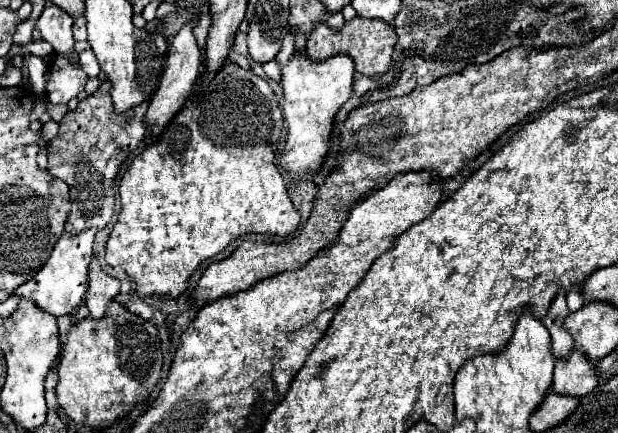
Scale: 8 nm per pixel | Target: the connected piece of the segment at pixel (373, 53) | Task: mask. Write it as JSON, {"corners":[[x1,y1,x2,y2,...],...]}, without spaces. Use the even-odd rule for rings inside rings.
{"corners":[[355,17,355,19,347,21,343,25,343,29,339,29,339,31,333,31,327,25,317,25,315,31,307,39,305,53,313,61,325,61,329,57,343,53,355,61,357,73,361,73,365,77,377,77,377,75,387,73,387,69,391,67,391,55,393,55,395,43,397,43,397,35,391,25,385,25,383,21,377,21,377,19]]}

